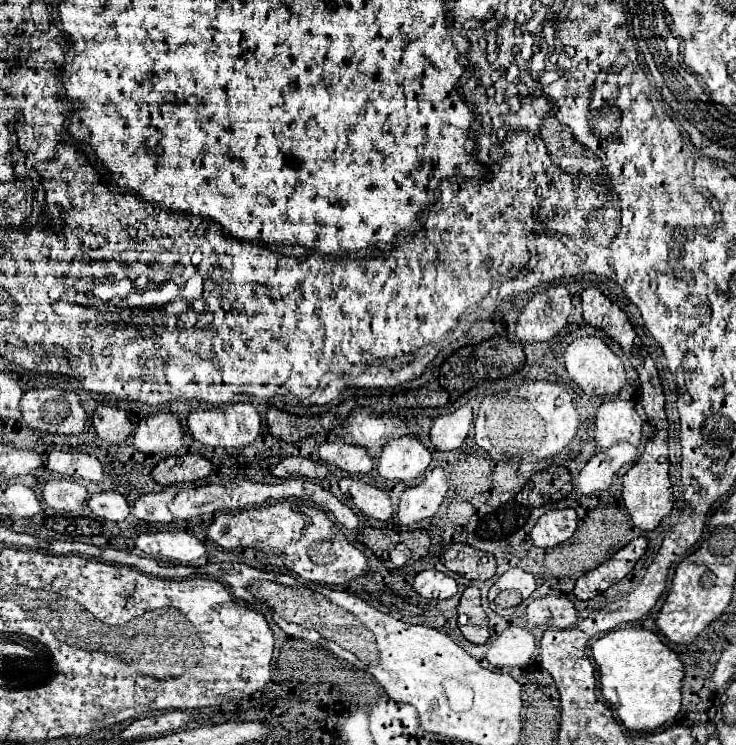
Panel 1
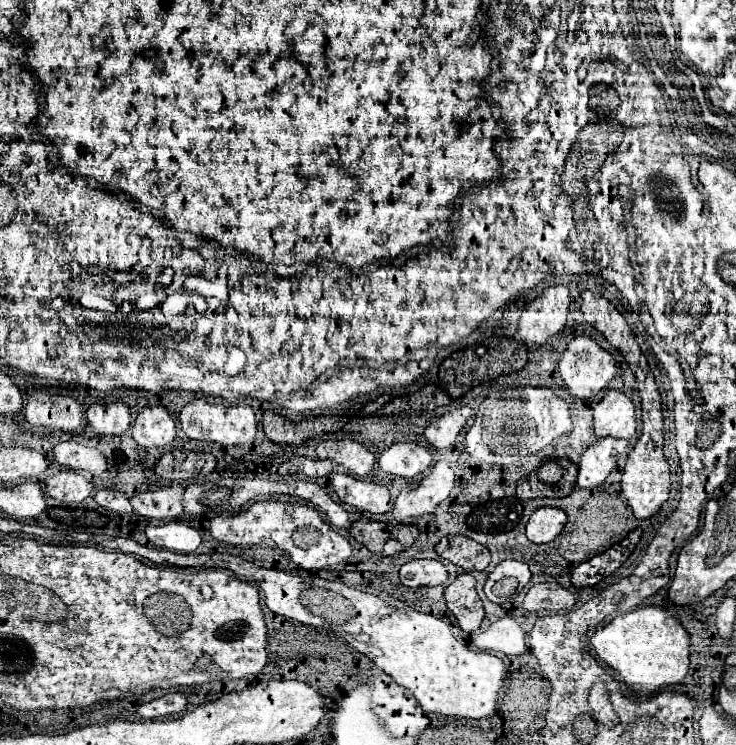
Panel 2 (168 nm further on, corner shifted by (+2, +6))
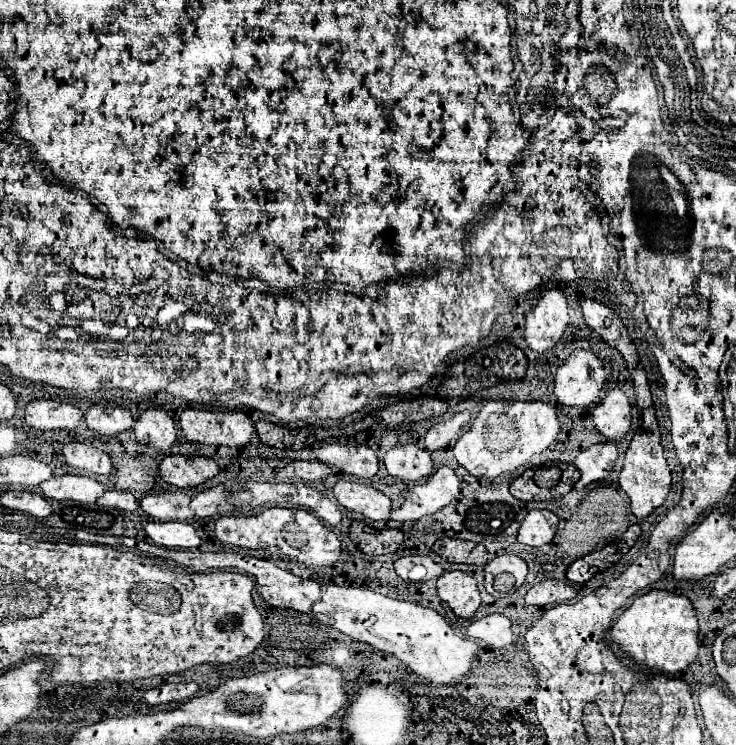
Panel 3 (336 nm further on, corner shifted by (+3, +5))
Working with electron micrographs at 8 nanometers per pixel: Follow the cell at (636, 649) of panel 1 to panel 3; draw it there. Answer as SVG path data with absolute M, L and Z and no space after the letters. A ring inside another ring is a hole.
M651 590L633 600L633 604L609 628L607 638L613 648L627 654L633 666L647 666L653 672L673 676L683 672L697 658L697 632L695 610L685 596L667 590Z

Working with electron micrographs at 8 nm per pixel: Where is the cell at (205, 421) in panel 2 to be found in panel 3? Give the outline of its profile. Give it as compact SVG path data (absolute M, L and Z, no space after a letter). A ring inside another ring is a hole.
M187 408L183 410L183 414L179 416L179 426L183 428L183 434L187 436L189 442L199 442L199 444L213 444L213 446L221 448L236 448L225 446L244 446L251 440L251 436L255 434L255 422L251 420L251 416L247 412L235 410L235 412L213 412L213 410L197 410L197 408Z

